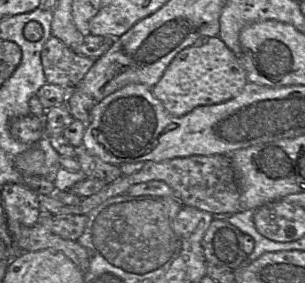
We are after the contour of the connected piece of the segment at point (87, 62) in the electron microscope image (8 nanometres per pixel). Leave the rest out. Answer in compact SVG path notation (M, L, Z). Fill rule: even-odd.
M54 36L48 39L41 53L46 82L66 89L78 86L95 60L76 54Z

